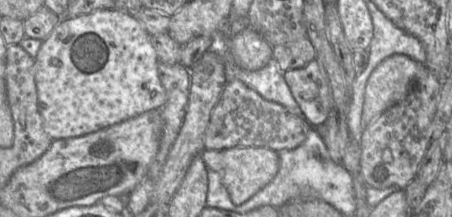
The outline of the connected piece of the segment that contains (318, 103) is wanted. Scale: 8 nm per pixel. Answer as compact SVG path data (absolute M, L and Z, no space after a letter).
M316 59L303 68L287 70L284 79L298 103L305 120L318 127L331 108L331 88L328 77Z

